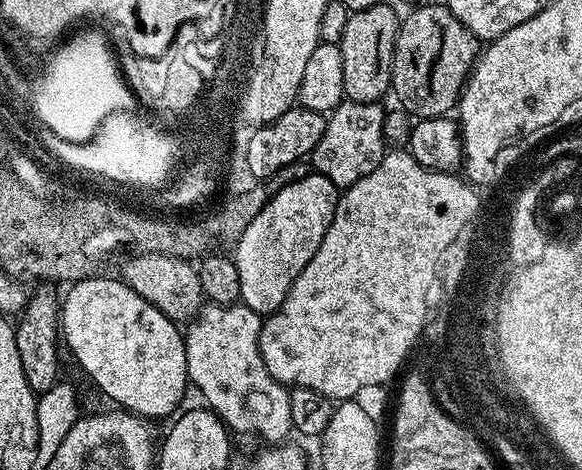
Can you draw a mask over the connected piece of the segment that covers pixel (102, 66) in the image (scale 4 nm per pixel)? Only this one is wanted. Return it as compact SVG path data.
M98 31L73 35L47 61L38 80L29 84L28 99L31 104L34 102L34 111L47 132L64 141L84 143L93 138L109 115L133 112L136 98L122 76L111 40Z

